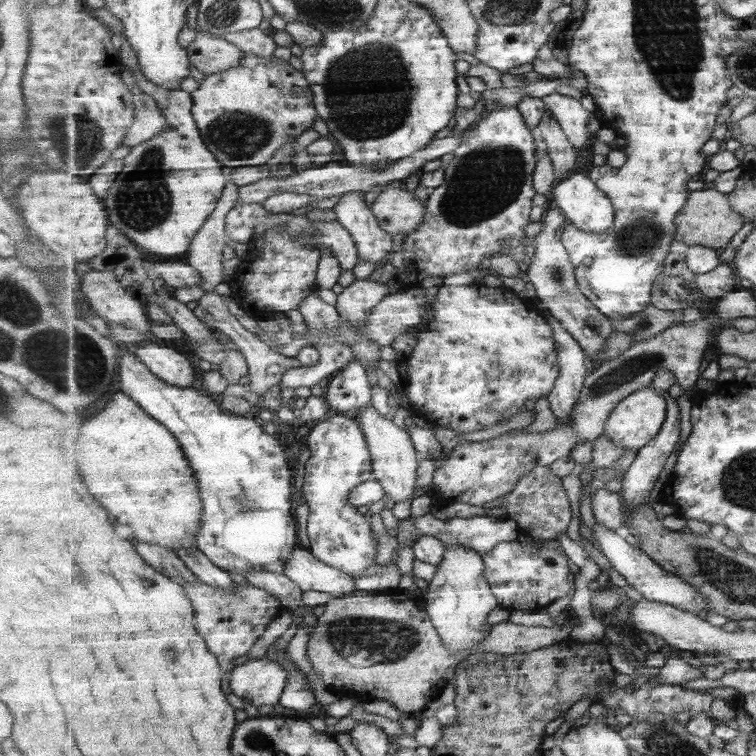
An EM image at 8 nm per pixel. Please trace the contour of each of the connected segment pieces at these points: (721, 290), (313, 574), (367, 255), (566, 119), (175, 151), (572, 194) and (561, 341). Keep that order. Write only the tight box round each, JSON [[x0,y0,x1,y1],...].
[[693,261,738,301],[285,544,360,599],[334,191,395,262],[542,94,596,150],[103,42,229,258],[549,173,616,234],[543,307,592,420]]

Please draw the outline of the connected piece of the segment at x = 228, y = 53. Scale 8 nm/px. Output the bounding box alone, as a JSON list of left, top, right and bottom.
[188,32,246,77]

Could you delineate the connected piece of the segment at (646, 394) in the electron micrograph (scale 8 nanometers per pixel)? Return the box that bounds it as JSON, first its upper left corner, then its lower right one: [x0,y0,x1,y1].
[605,386,667,450]

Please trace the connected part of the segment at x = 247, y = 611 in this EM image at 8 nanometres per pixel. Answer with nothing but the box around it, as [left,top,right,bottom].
[186,580,280,673]

